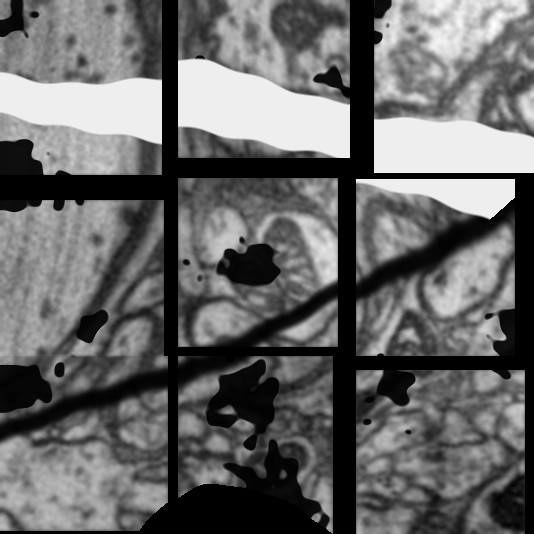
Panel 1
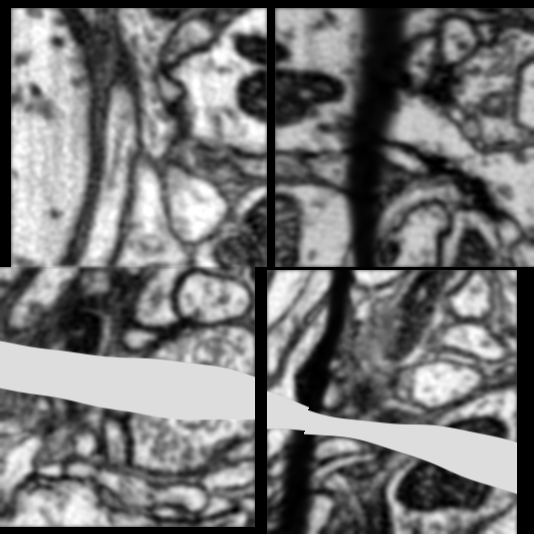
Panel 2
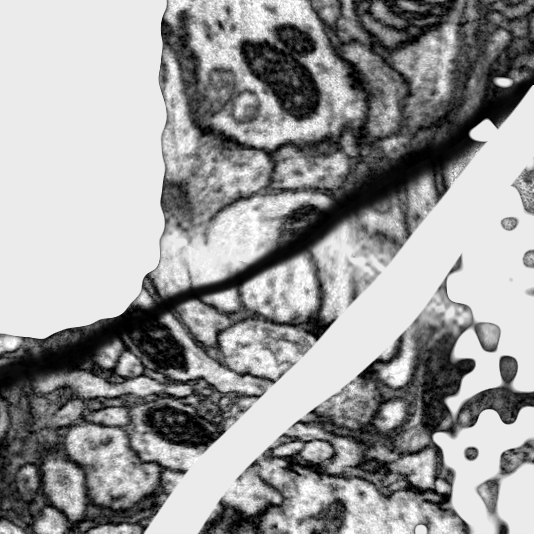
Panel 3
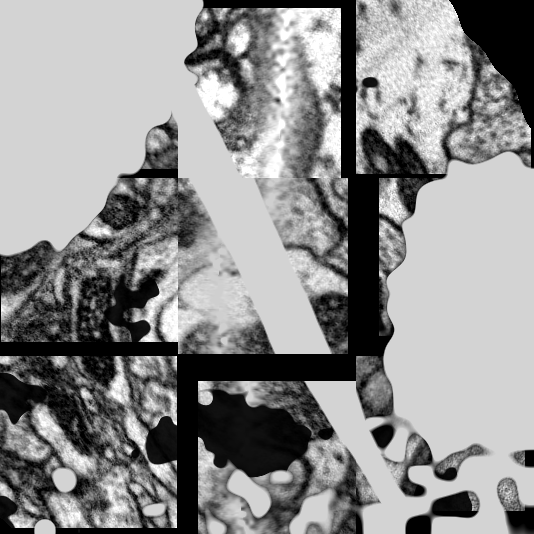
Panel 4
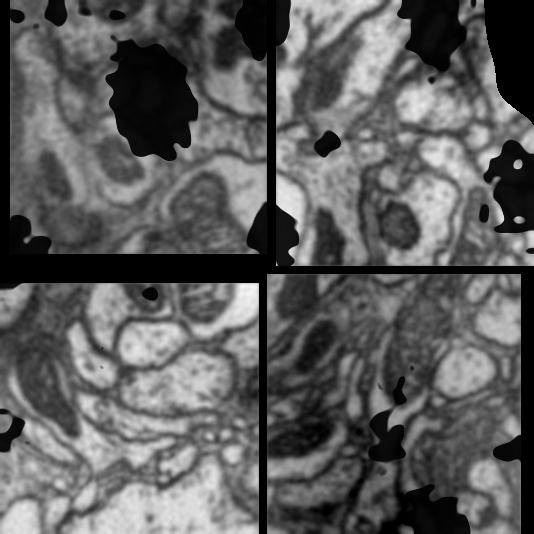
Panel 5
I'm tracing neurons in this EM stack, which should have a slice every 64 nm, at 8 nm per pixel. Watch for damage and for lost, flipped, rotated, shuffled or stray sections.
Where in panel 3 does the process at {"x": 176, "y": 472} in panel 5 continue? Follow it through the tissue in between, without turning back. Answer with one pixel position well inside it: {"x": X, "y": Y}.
{"x": 315, "y": 452}

